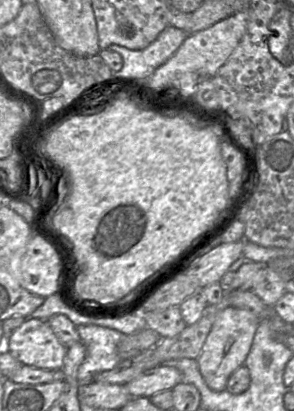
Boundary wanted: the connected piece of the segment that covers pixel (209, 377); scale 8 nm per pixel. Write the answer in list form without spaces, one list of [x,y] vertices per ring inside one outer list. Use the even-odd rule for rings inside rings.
[[[234,306],[224,308],[217,315],[196,359],[204,381],[212,390],[226,389],[230,375],[244,365],[259,322],[260,318],[253,312]]]

